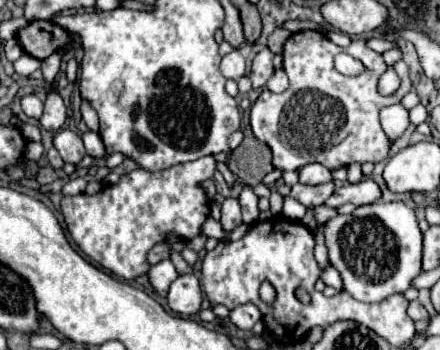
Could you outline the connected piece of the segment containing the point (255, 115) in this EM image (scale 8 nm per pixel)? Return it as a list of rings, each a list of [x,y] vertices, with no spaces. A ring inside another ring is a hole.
[[[300,31],[290,35],[284,47],[300,47],[300,65],[294,65],[300,69],[300,73],[290,75],[290,89],[278,95],[264,91],[250,109],[252,131],[258,141],[272,149],[274,167],[280,171],[296,171],[308,163],[322,163],[334,171],[350,163],[384,161],[392,141],[382,131],[378,113],[386,105],[400,103],[402,97],[412,89],[408,79],[408,65],[404,61],[394,65],[396,73],[402,77],[402,87],[392,97],[382,97],[376,83],[388,65],[380,53],[366,45],[366,39],[356,39],[350,47],[342,49],[320,31]],[[342,51],[362,61],[366,73],[356,77],[338,73],[334,69],[334,55]],[[318,91],[328,97],[318,97]]]

